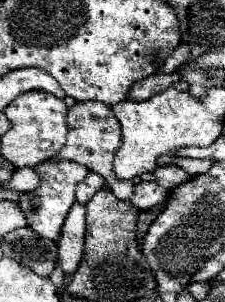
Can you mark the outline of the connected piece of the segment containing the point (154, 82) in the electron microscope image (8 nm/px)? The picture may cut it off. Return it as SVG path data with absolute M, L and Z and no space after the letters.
M157 72L157 74L153 74L149 78L143 78L141 82L133 84L133 88L129 92L129 100L137 100L137 102L139 100L149 100L149 96L167 90L171 84L175 84L179 80L181 80L181 76L177 72L173 72L173 74Z

